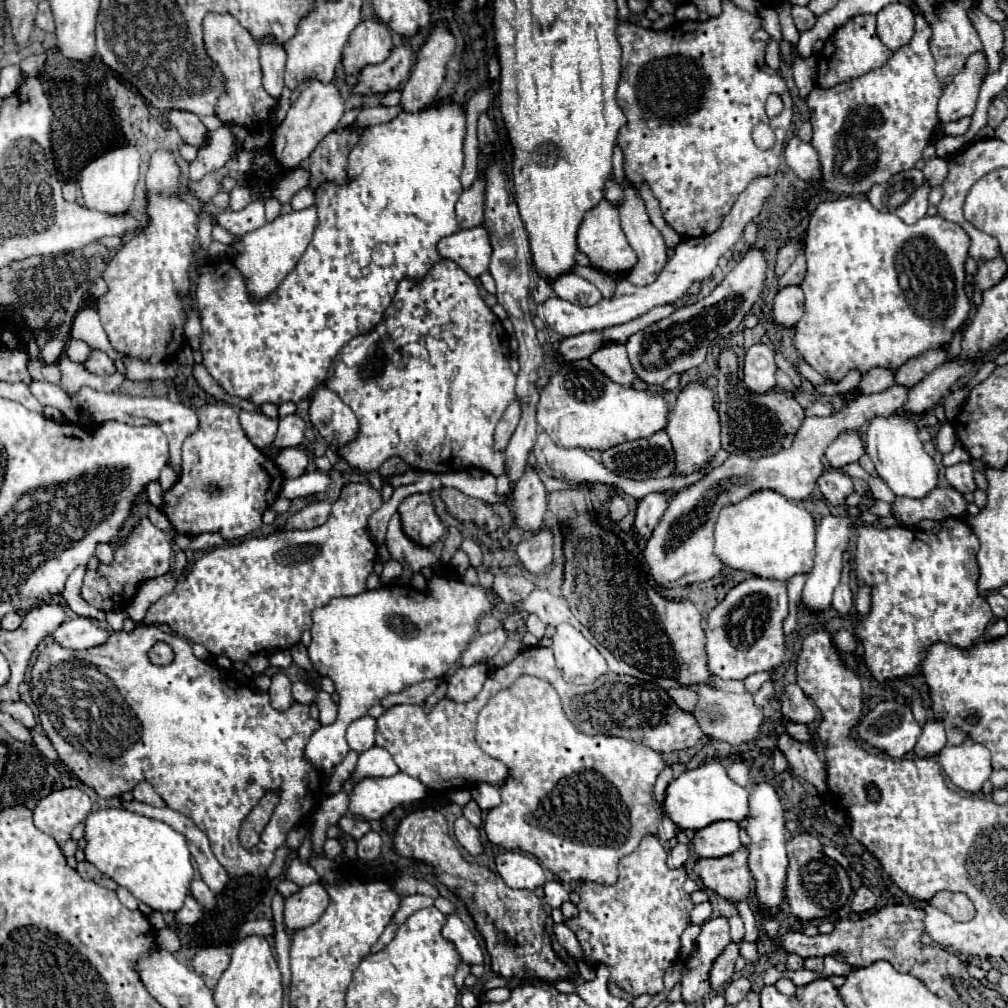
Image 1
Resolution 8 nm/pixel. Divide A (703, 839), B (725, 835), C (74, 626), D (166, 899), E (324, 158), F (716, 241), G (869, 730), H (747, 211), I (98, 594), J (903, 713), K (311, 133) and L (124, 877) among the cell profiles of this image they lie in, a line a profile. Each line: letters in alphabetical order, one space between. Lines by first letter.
A B
C
D L
E
F H
G J
I
K

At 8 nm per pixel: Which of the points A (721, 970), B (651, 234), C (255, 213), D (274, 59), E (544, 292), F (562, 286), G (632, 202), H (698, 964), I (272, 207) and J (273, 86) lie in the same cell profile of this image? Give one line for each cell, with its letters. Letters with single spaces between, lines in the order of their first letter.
A
B G
C
D J
E
F
H
I

